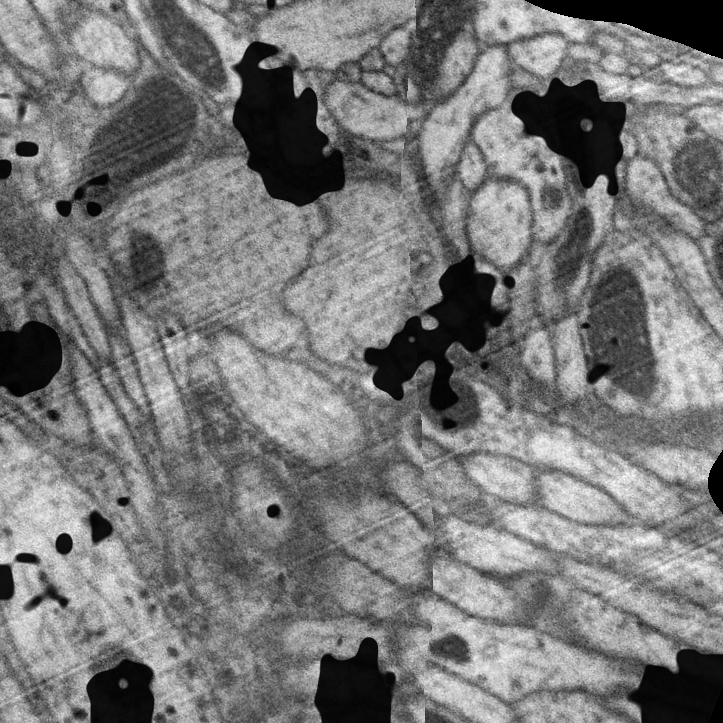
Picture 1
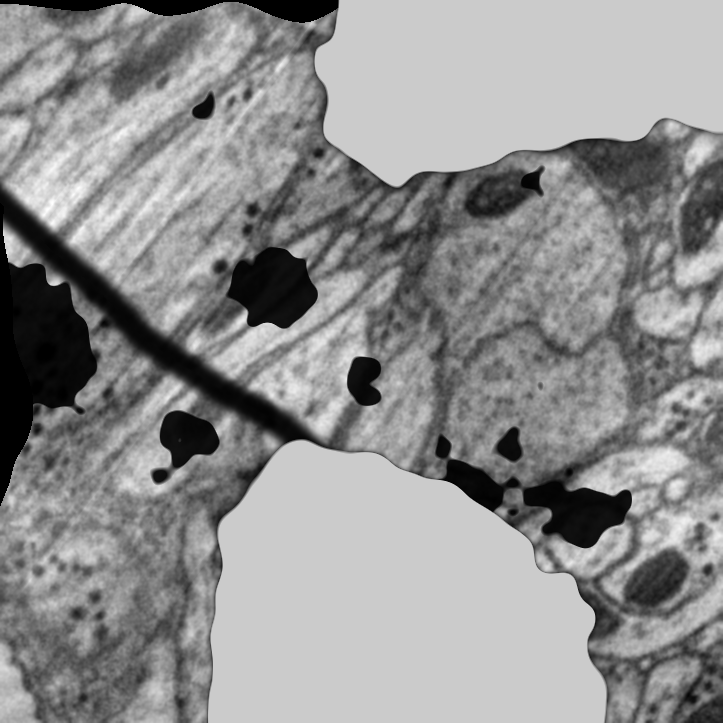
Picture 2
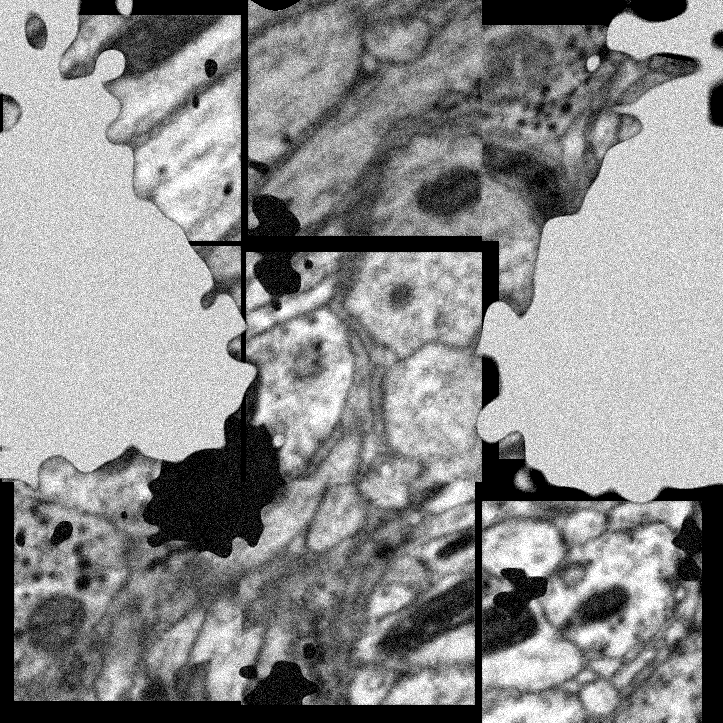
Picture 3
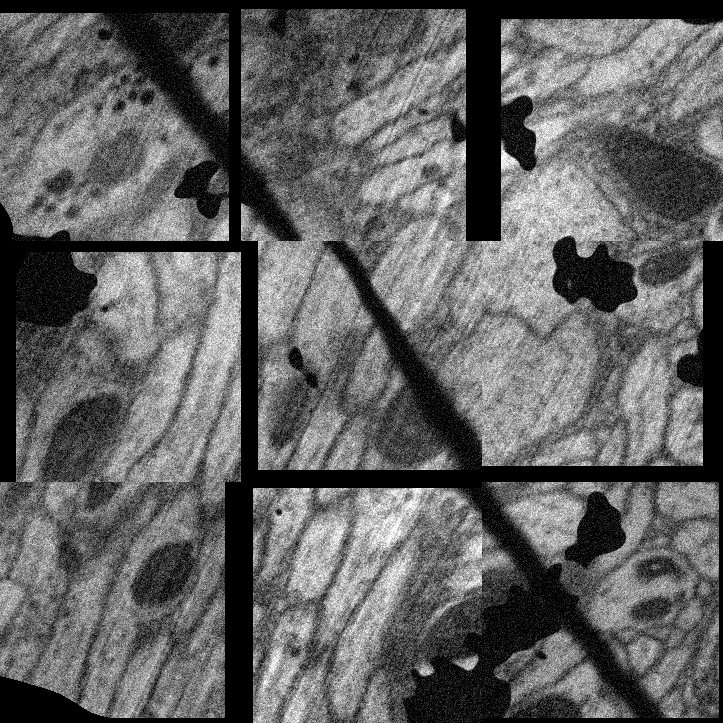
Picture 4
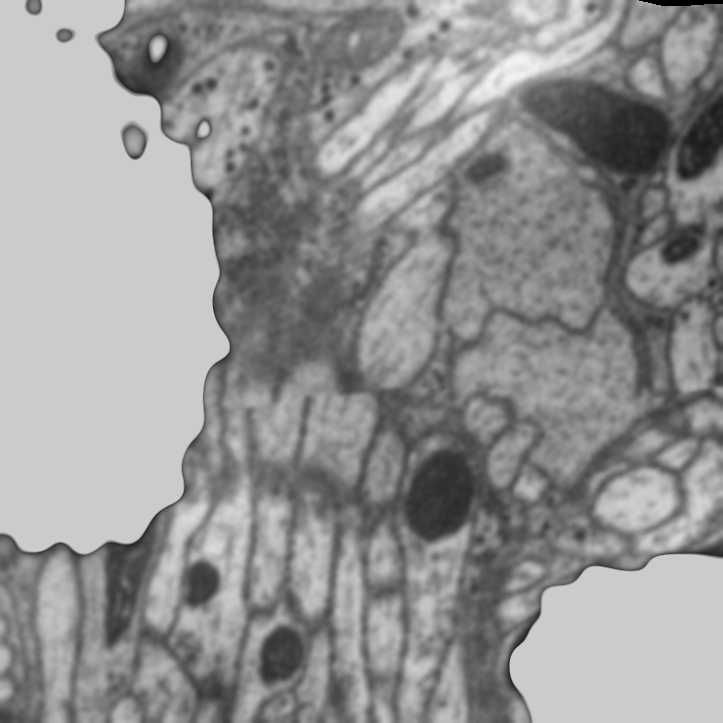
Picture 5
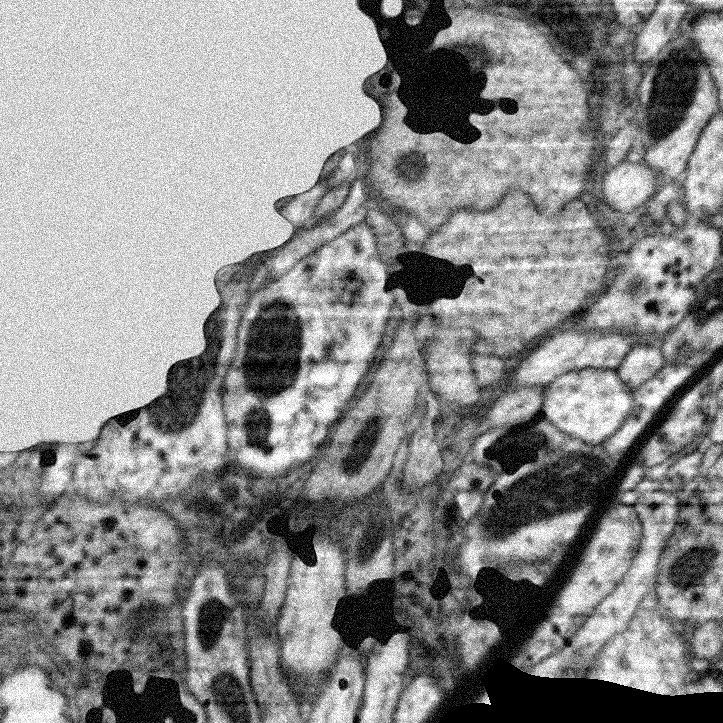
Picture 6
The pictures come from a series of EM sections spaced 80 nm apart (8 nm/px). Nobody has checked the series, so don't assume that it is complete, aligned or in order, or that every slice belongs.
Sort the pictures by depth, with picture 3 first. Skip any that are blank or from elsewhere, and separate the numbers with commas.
3, 6, 2, 1, 5, 4

